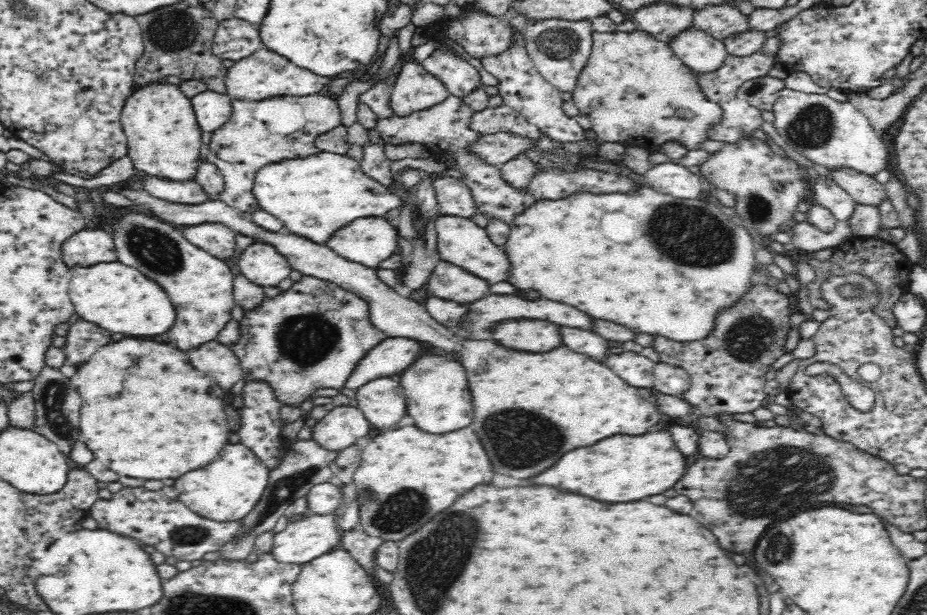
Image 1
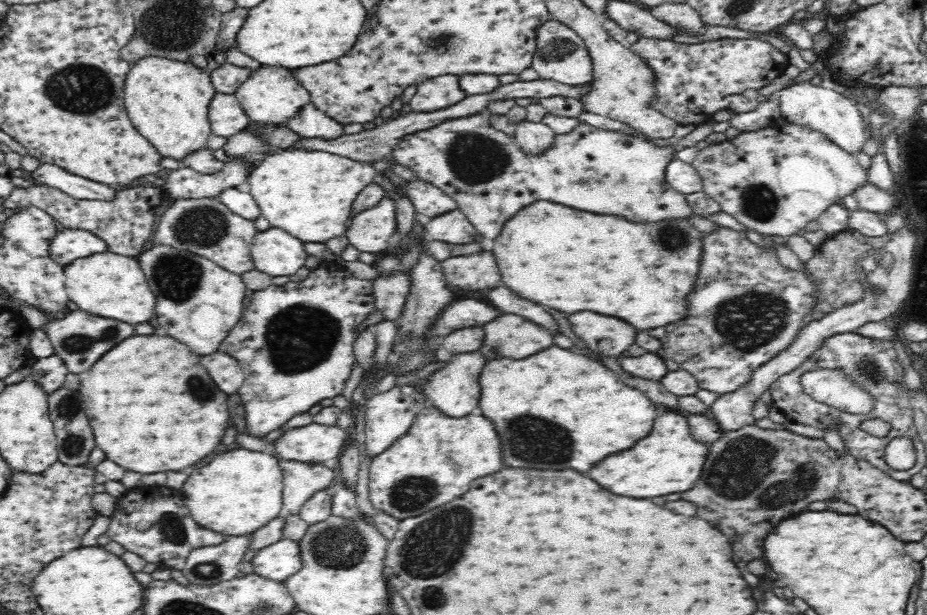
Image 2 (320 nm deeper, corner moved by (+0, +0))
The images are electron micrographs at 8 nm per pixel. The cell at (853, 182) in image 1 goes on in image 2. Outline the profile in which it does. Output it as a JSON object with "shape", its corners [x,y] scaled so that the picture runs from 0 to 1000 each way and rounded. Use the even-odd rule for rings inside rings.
{"shape":[[[839,192],[839,195],[833,202],[833,207],[813,211],[813,215],[798,215],[798,218],[791,226],[784,224],[780,231],[764,236],[752,247],[745,268],[753,278],[757,291],[758,311],[776,332],[778,341],[783,345],[783,348],[787,348],[787,351],[792,351],[792,354],[798,361],[798,364],[803,364],[806,372],[830,385],[835,382],[849,387],[850,384],[861,380],[861,377],[867,372],[867,367],[869,367],[872,361],[880,358],[894,335],[908,330],[907,322],[919,315],[920,311],[924,311],[926,306],[930,306],[930,302],[934,302],[934,299],[937,298],[936,288],[934,288],[935,276],[926,267],[926,262],[923,262],[920,252],[910,247],[906,239],[902,237],[902,234],[888,224],[888,220],[885,220],[882,215],[874,213],[873,208],[852,203],[846,198],[844,192]]]}

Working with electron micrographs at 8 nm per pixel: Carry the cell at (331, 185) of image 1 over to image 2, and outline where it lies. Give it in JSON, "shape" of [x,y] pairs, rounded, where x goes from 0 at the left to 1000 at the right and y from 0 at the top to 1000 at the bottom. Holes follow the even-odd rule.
{"shape":[[[297,242],[268,283],[264,306],[274,320],[282,351],[326,393],[352,393],[369,384],[380,351],[380,332],[408,280],[401,267],[347,244]]]}

